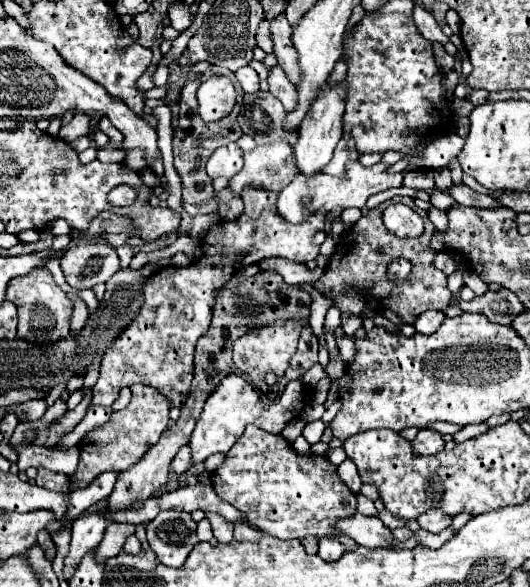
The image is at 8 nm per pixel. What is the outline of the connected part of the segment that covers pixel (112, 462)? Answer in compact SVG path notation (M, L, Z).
M133 384L131 390L133 390L133 398L131 398L129 406L119 412L113 412L107 424L93 428L91 432L87 432L81 438L81 444L77 444L79 466L77 466L77 472L73 476L69 476L71 492L89 486L95 476L99 476L107 470L123 472L123 470L131 468L133 464L137 464L137 460L141 460L147 446L157 444L159 436L165 432L165 428L169 424L167 398L163 394L159 394L155 388L145 386L145 384Z

